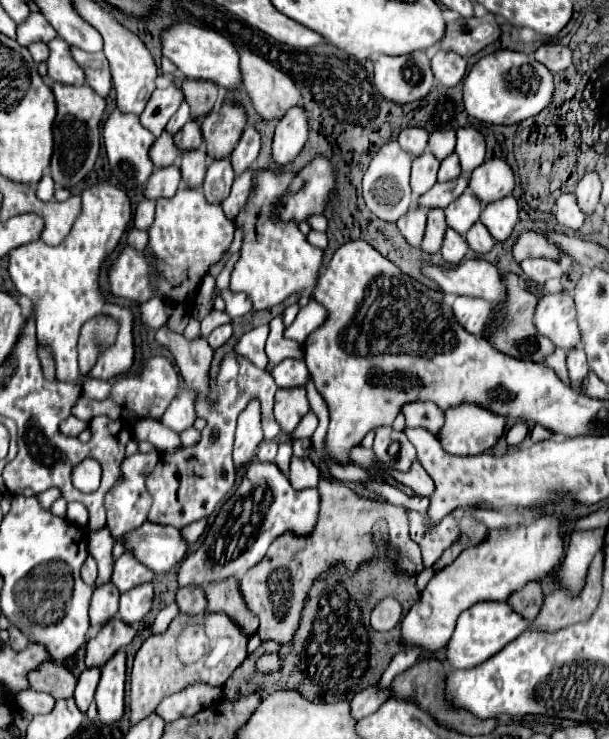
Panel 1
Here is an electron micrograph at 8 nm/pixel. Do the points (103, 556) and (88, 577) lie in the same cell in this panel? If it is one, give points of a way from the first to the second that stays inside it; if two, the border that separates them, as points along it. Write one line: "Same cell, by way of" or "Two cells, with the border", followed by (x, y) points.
Two cells, with the border (89, 556), (95, 557), (97, 563), (97, 577), (93, 587)

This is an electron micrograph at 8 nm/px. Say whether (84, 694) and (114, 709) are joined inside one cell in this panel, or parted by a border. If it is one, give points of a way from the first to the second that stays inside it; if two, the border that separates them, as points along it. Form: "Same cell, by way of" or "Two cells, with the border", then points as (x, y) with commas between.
Two cells, with the border (95, 700), (95, 692), (101, 677), (101, 668)

